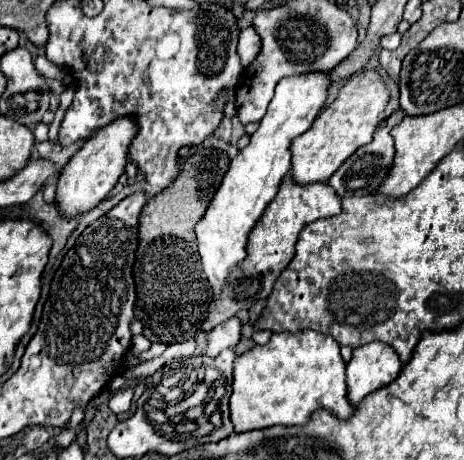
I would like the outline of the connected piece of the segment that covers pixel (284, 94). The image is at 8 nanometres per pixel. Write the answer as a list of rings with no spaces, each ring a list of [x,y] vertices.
[[[308,72],[304,76],[288,76],[280,80],[268,112],[260,120],[260,128],[250,136],[250,144],[230,162],[230,168],[204,218],[196,224],[198,252],[202,268],[214,290],[214,298],[220,298],[220,292],[228,280],[228,270],[244,262],[248,236],[254,224],[260,220],[268,202],[276,196],[282,178],[290,172],[290,142],[312,126],[318,112],[324,108],[330,84],[330,72]]]

